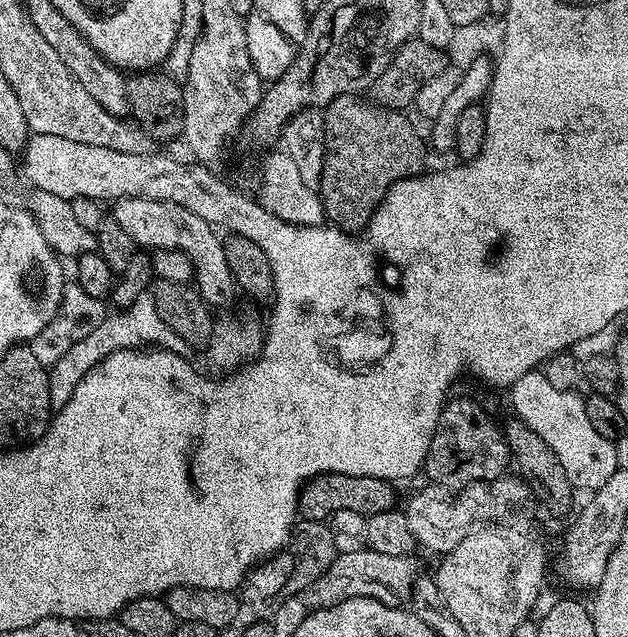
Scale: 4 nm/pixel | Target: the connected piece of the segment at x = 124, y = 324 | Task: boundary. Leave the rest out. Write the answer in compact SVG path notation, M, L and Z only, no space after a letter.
M150 291L138 295L134 299L134 303L126 310L107 314L105 319L94 327L90 335L86 335L84 339L74 343L68 352L50 368L48 382L50 383L53 408L57 410L64 405L71 404L71 399L78 383L94 366L107 360L109 355L116 353L120 349L135 349L146 346L165 348L172 353L187 357L191 356L194 351L193 346L188 345L181 336L175 335L174 331L170 331L166 323L163 322Z

